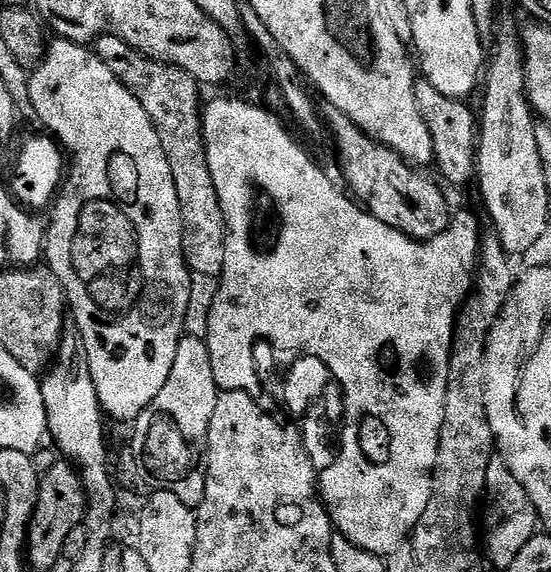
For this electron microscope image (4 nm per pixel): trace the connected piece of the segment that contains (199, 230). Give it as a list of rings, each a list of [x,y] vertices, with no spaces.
[[[102,35],[96,40],[95,50],[99,61],[103,61],[103,65],[107,65],[107,69],[111,69],[137,98],[139,105],[143,105],[147,117],[151,117],[151,125],[155,125],[155,133],[159,133],[179,193],[181,244],[186,265],[193,275],[220,276],[225,270],[225,214],[219,205],[215,181],[211,181],[205,138],[201,136],[202,88],[183,69],[148,59],[119,37]]]

